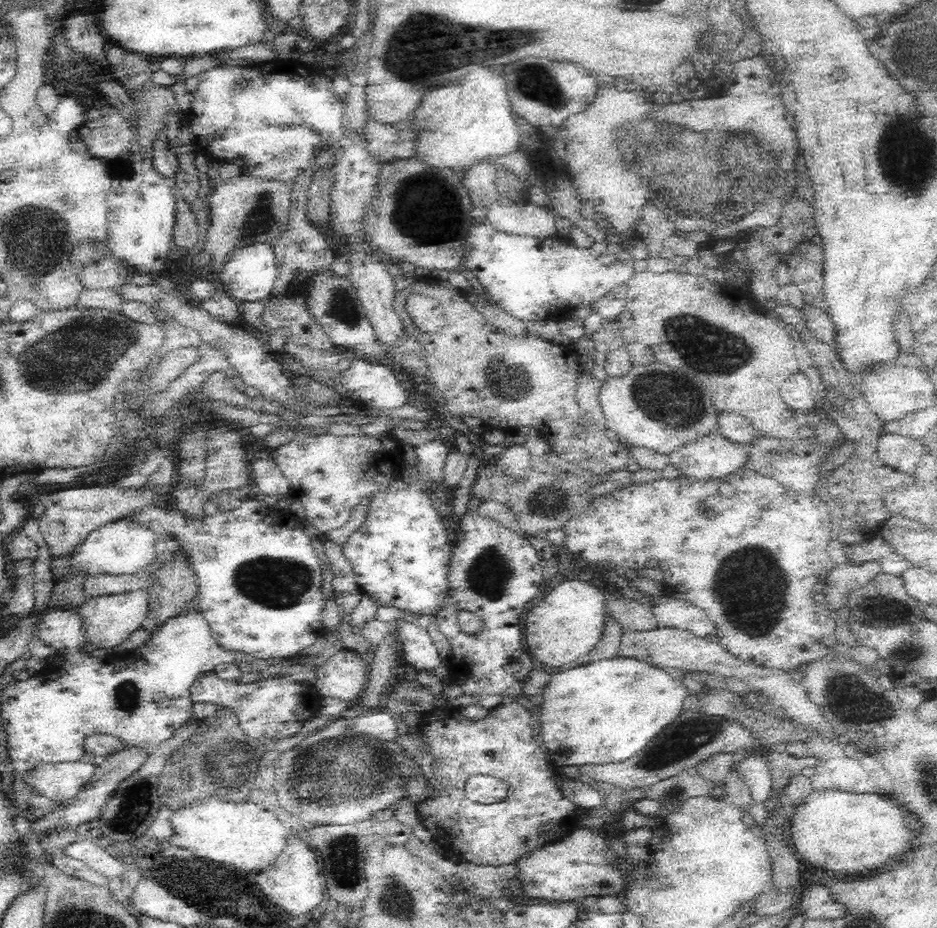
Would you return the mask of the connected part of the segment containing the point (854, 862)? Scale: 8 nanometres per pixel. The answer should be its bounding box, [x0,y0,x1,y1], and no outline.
[783,790,914,875]

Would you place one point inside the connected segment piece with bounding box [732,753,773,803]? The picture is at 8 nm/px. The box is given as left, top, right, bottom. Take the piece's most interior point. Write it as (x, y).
(754, 772)

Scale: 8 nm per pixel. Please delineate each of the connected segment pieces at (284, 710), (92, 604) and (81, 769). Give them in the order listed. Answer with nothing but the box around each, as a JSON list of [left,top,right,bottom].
[[189,673,320,740],[78,590,149,650],[21,761,94,802]]

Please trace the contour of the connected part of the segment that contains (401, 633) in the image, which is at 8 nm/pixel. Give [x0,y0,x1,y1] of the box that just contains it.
[397,620,441,672]

